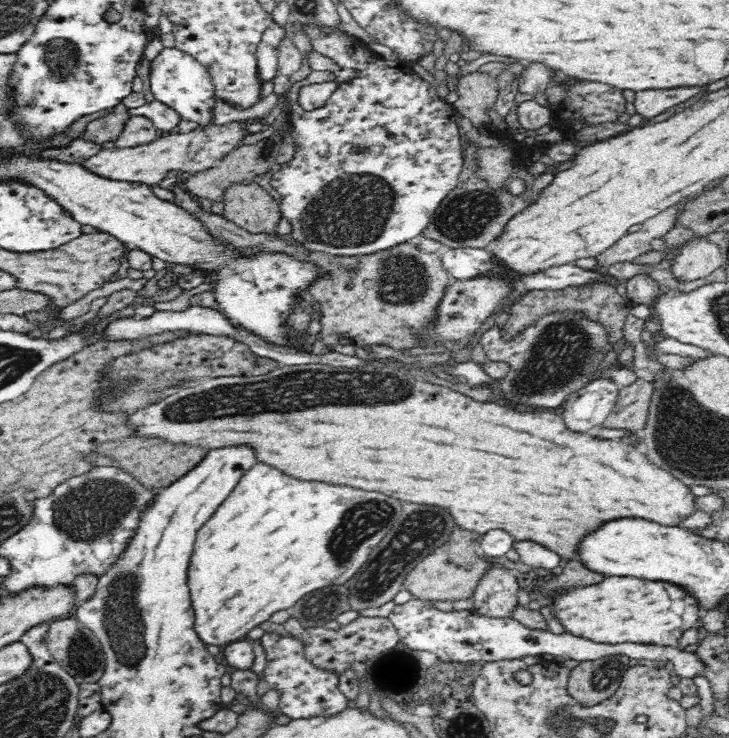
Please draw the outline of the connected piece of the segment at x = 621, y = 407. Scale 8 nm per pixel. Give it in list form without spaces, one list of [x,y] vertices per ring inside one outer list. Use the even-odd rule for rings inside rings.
[[[643,379],[619,389],[617,402],[610,416],[603,422],[604,427],[626,428],[631,432],[642,430],[647,424],[654,385]]]

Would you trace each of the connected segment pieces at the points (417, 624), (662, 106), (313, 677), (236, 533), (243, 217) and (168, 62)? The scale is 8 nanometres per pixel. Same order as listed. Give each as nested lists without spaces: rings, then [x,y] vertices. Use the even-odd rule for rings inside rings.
[[[414,598],[410,602],[396,605],[388,616],[399,637],[399,642],[412,650],[430,650],[442,660],[462,660],[462,662],[479,663],[512,660],[524,656],[549,654],[551,658],[562,656],[578,662],[595,661],[605,656],[624,655],[634,660],[657,660],[668,664],[678,676],[694,678],[702,676],[707,664],[696,652],[682,652],[679,647],[624,642],[622,644],[605,644],[591,642],[582,637],[565,634],[552,634],[542,629],[531,629],[512,618],[490,618],[480,615],[475,610],[454,610],[441,612],[436,610],[435,602]]]
[[[674,88],[674,90],[638,92],[631,110],[644,117],[645,120],[649,120],[652,116],[664,114],[662,110],[668,110],[670,106],[684,102],[702,90],[706,90],[706,88]]]
[[[265,632],[261,640],[268,659],[263,678],[272,690],[280,692],[279,715],[286,715],[291,719],[310,719],[316,716],[336,715],[347,708],[349,698],[339,689],[340,673],[308,660],[300,636],[284,638]]]
[[[256,464],[252,470],[248,470],[242,476],[240,484],[216,508],[212,516],[200,527],[196,536],[189,564],[188,587],[192,596],[192,605],[196,610],[195,629],[196,632],[200,632],[200,639],[206,643],[206,646],[217,645],[218,647],[240,641],[241,638],[248,637],[250,630],[262,622],[268,621],[275,612],[288,610],[295,606],[304,595],[326,586],[344,585],[368,560],[371,550],[380,544],[384,536],[390,532],[392,522],[398,522],[400,516],[402,516],[402,502],[392,496],[386,496],[382,492],[366,492],[366,490],[352,488],[352,486],[336,486],[336,484],[312,482],[312,480],[304,482],[304,480],[296,480],[296,478],[280,472],[274,466]]]
[[[258,183],[232,184],[225,190],[222,201],[222,216],[236,226],[252,234],[276,233],[282,217],[278,201]]]
[[[176,47],[162,49],[151,61],[149,80],[155,100],[176,110],[181,119],[198,123],[200,128],[213,124],[216,104],[215,84],[208,69],[193,56]]]

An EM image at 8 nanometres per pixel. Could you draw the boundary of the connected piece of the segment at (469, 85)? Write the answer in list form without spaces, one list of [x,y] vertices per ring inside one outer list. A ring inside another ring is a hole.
[[[471,72],[457,77],[458,101],[453,104],[458,116],[470,119],[474,128],[486,127],[491,123],[487,113],[493,108],[499,96],[496,79],[486,73]]]

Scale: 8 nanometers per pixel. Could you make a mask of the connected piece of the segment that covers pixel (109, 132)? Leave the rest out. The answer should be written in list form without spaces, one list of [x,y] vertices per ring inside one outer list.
[[[121,103],[114,112],[88,122],[84,135],[88,140],[94,140],[98,144],[103,142],[115,142],[118,136],[124,132],[128,120],[132,118],[132,110]]]

